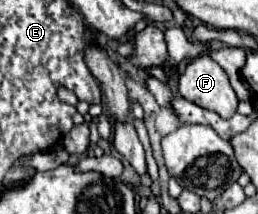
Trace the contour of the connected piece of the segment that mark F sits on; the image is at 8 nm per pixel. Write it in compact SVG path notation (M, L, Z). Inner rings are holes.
M206 54L194 58L184 74L180 74L178 92L186 100L216 112L222 118L232 118L238 108L238 96L230 86L228 74Z

